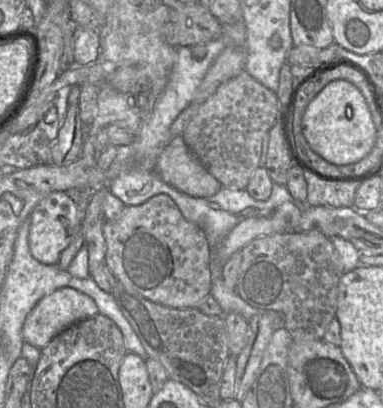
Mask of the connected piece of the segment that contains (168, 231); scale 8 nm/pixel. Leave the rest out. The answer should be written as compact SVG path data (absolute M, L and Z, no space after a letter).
M158 194L136 206L125 206L117 218L103 224L106 240L105 264L115 279L144 298L171 308L198 308L211 291L211 246L204 231L187 221L176 203L166 194Z

